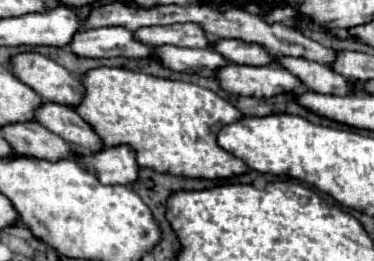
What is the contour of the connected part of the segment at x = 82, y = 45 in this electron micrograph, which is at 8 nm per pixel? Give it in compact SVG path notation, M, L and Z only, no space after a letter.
M122 26L76 32L70 48L76 56L84 58L146 58L152 54L150 46L136 42L134 34Z

